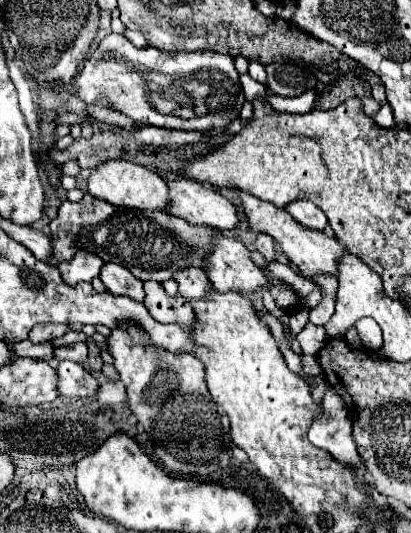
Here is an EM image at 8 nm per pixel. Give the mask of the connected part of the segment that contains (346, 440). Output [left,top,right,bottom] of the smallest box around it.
[309,390,373,496]

